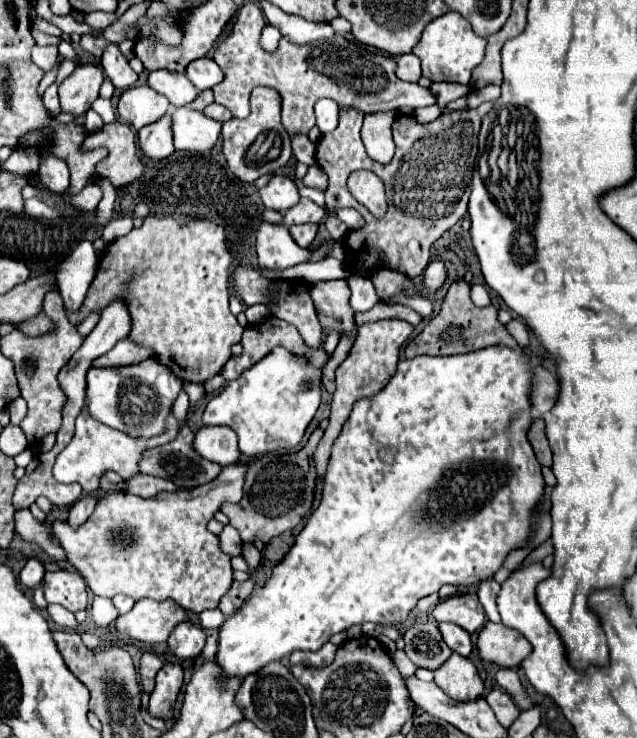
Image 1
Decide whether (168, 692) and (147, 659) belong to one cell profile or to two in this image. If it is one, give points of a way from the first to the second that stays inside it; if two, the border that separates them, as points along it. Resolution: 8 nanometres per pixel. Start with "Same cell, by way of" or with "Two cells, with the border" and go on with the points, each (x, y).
Two cells, with the border (150, 693), (154, 691), (157, 673), (159, 673), (159, 671), (163, 669), (163, 667), (167, 664), (168, 660)

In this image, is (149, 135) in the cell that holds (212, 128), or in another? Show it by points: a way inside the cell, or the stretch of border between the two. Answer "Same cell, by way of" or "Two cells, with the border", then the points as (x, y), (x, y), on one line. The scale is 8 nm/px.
Two cells, with the border (170, 114), (174, 148)

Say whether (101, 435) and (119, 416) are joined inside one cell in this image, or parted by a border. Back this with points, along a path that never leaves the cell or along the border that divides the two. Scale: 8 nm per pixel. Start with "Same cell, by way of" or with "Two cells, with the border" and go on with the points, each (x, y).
Two cells, with the border (86, 405), (92, 418), (110, 428), (115, 428), (132, 435), (134, 438), (153, 438), (162, 434), (165, 430), (166, 418), (171, 411)

